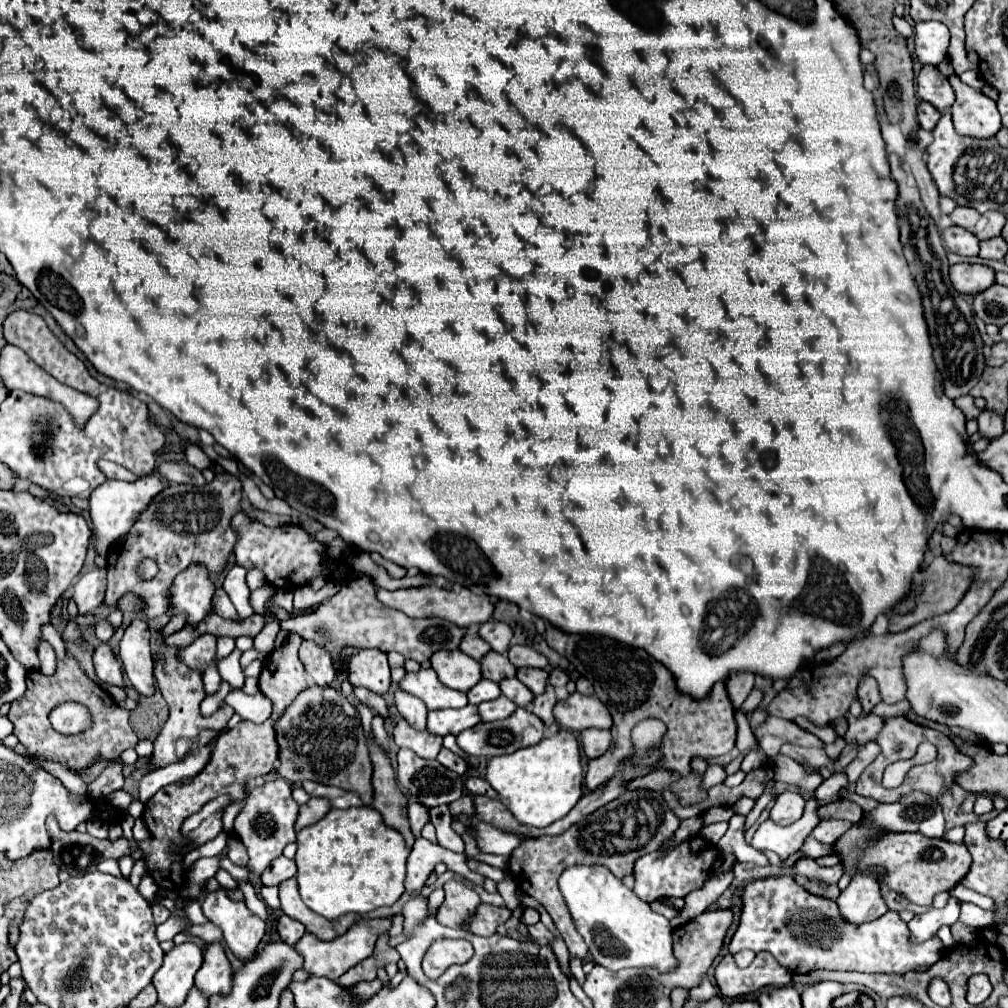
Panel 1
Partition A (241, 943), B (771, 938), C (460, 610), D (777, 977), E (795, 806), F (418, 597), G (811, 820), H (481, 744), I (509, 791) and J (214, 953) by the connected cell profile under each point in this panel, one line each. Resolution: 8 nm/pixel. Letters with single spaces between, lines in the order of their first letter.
A
B
C F
D
E
G
H
I
J

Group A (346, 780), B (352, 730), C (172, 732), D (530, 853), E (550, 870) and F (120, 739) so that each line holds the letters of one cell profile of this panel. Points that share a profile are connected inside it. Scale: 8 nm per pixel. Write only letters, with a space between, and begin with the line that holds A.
A B
C
D E
F

